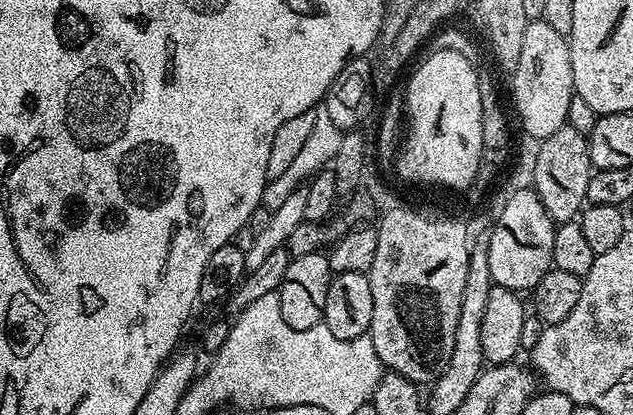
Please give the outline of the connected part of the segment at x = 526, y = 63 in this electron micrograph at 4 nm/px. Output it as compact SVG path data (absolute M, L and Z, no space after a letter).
M541 20L527 21L520 60L512 72L510 90L514 93L514 110L522 121L522 130L534 140L552 136L552 132L567 125L568 104L576 97L572 76L572 56L567 35L556 32L552 24Z

